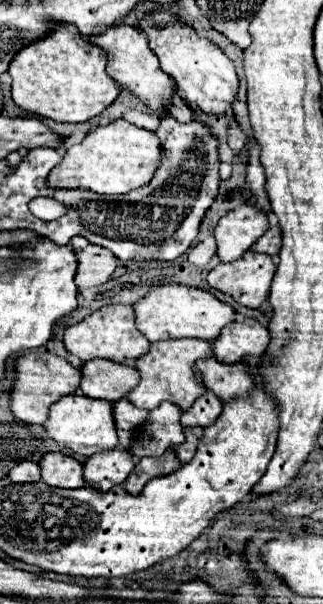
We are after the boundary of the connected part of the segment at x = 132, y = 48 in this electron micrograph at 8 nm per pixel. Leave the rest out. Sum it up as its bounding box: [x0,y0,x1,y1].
[89,23,175,115]

